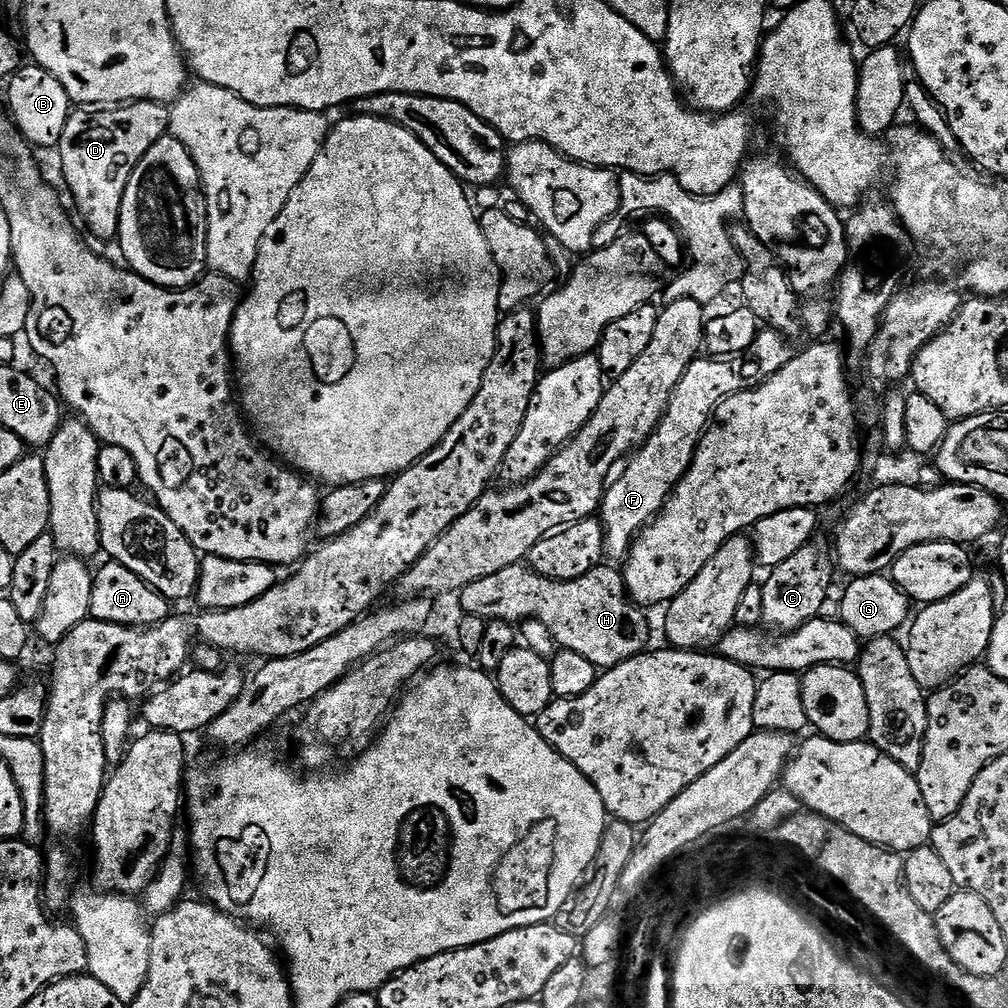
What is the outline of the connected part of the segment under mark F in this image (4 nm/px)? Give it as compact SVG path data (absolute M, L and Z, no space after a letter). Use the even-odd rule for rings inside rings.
M760 330L757 331L752 345L744 352L731 358L707 358L708 360L697 358L688 367L686 374L682 374L682 382L678 382L678 386L674 386L670 406L666 406L666 414L660 420L660 425L652 431L652 436L647 442L640 445L635 452L627 457L626 463L619 469L620 477L618 477L618 472L615 479L604 489L604 501L600 504L598 519L604 525L604 551L609 557L613 556L614 559L623 561L636 541L636 537L651 524L652 519L659 512L664 510L668 495L676 489L680 479L688 472L696 448L700 445L700 439L707 432L709 424L712 423L716 415L716 408L721 402L734 394L745 392L748 388L758 387L774 374L778 374L778 370L782 370L782 366L786 366L786 362L792 360L794 348L787 343L791 344L779 332Z

